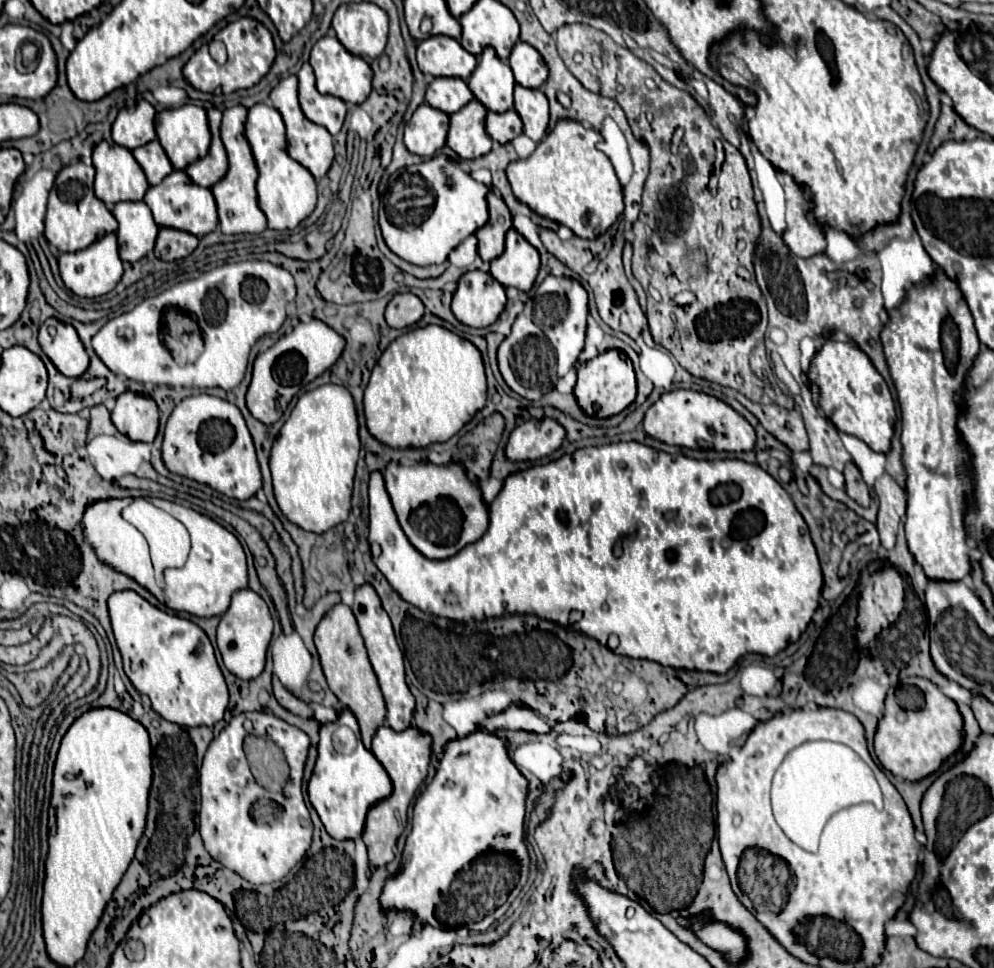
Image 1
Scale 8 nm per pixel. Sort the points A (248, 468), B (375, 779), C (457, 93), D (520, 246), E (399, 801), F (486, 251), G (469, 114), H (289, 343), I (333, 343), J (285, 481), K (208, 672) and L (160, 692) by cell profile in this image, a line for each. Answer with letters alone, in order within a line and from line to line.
A
B
C
D
E
F
G
H I
J
K L

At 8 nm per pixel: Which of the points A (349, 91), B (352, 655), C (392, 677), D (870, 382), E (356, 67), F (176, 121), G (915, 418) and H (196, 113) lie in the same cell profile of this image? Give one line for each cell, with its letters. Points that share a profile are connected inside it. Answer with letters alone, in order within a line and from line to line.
A E
B
C
D
F H
G

